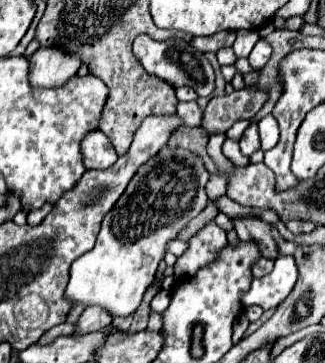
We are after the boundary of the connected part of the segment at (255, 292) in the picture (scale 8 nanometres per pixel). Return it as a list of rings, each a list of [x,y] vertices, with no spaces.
[[[280,255],[274,263],[272,273],[260,279],[252,277],[252,289],[248,289],[248,293],[244,293],[244,299],[240,301],[244,303],[244,307],[260,305],[262,309],[274,309],[288,297],[288,293],[296,283],[296,277],[298,271],[296,271],[294,257]]]

